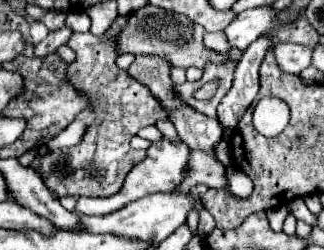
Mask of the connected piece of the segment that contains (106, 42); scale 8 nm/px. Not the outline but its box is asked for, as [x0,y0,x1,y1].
[31,16,167,198]

